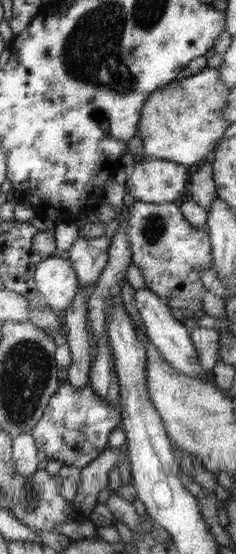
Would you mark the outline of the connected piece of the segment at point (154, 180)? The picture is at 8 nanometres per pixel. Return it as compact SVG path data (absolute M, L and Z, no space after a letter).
M145 159L137 163L132 175L127 177L126 189L138 201L146 203L174 203L184 195L188 185L186 166L163 159Z

